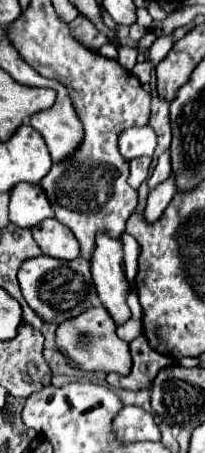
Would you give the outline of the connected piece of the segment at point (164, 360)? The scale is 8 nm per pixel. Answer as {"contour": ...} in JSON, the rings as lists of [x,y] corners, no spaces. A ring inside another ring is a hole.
{"contour":[[[143,335],[133,339],[129,343],[131,355],[133,355],[133,369],[127,377],[121,375],[107,375],[107,383],[115,389],[127,389],[127,391],[143,391],[149,389],[153,379],[163,367],[171,367],[175,361],[171,357],[165,357],[157,351],[153,351]]]}

